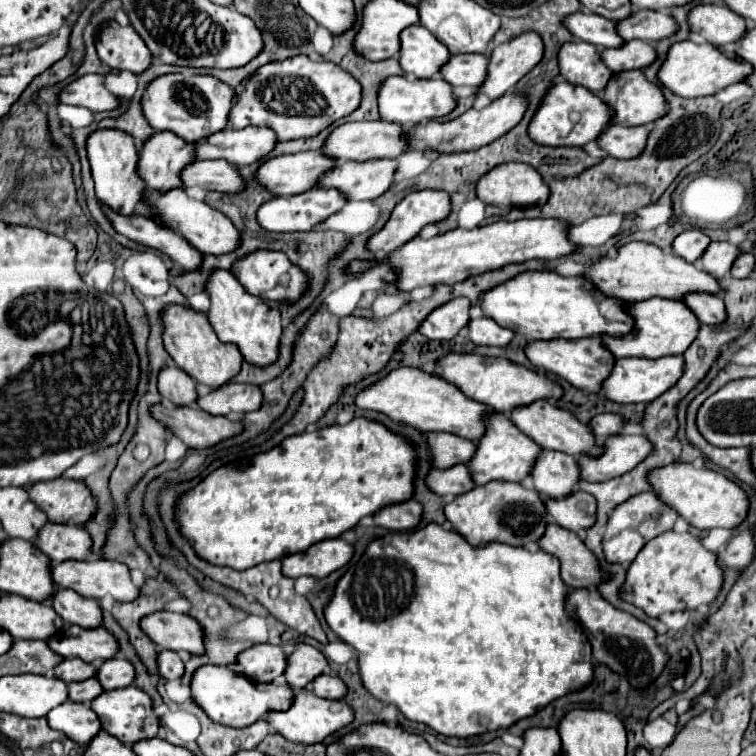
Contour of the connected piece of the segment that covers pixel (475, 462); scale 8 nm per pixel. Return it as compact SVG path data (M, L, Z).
M493 411L493 415L485 413L483 425L485 425L485 433L477 441L477 449L475 449L473 457L467 461L469 475L471 475L473 483L483 485L483 483L493 481L493 479L497 479L497 481L521 481L529 473L533 461L539 457L541 447L535 441L531 441L527 435L523 435L499 411Z

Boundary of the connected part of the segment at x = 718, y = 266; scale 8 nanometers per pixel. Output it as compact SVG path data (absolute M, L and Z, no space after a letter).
M711 241L697 265L703 271L711 273L713 277L721 279L721 277L729 275L731 263L735 261L735 255L739 255L737 245L731 245L731 243L725 243L725 241Z

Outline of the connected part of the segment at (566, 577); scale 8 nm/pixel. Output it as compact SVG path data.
M549 523L537 545L561 561L561 579L567 587L595 587L603 579L597 559L577 533Z

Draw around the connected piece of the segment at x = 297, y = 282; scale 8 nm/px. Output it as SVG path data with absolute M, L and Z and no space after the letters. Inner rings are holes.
M259 249L253 251L249 255L245 255L243 259L233 263L233 275L235 279L245 287L247 293L261 297L265 301L283 301L283 299L297 299L305 287L307 287L307 277L305 273L295 267L293 263L289 263L287 255L279 253L279 251L267 251L267 249Z

